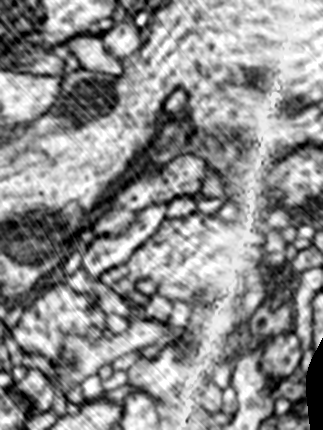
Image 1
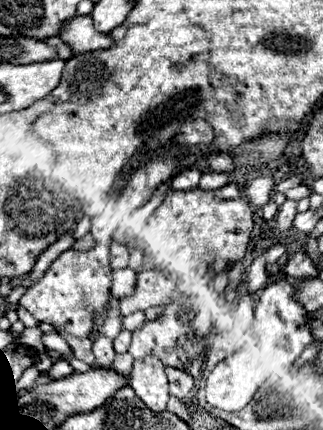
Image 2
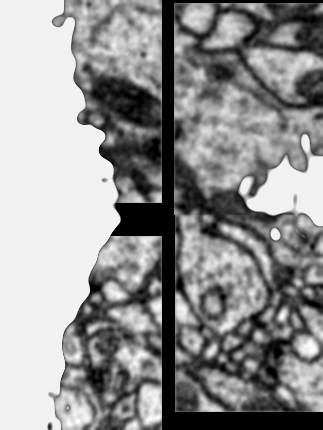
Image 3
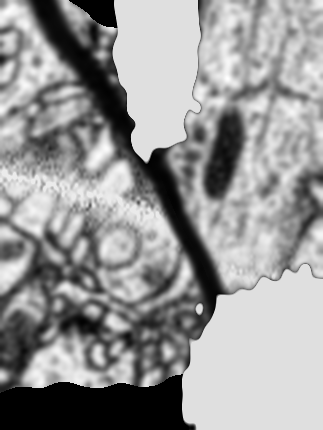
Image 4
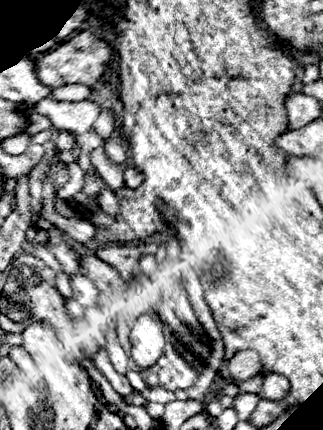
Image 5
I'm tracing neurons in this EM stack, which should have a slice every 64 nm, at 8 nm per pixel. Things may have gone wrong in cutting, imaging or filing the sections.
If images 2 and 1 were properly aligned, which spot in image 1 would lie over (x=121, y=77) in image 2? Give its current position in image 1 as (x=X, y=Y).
(x=129, y=106)

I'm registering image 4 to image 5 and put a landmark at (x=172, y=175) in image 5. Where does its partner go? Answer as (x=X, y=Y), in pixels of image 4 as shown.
(x=181, y=176)

